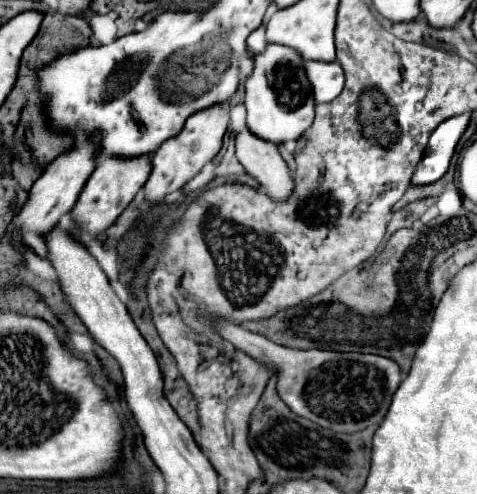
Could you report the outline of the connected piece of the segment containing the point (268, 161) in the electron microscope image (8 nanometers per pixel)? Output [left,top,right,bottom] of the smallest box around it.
[236,130,294,202]

